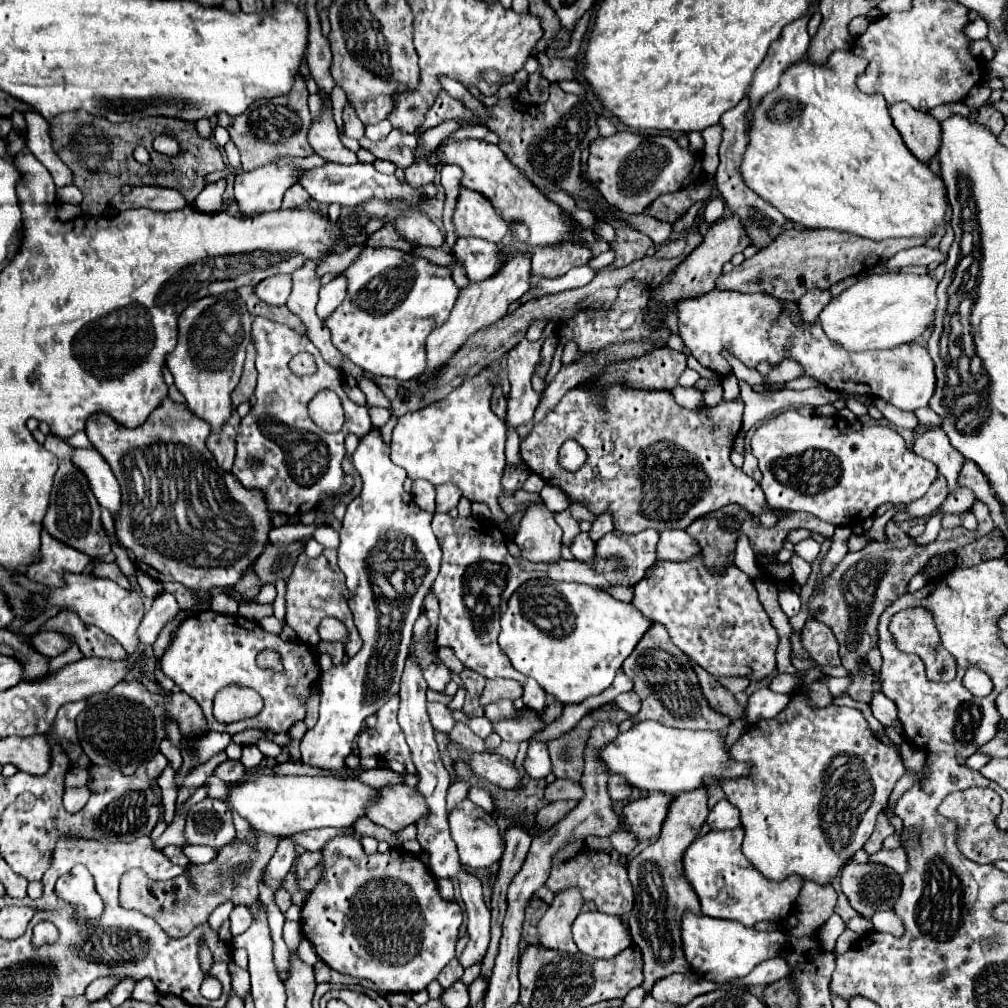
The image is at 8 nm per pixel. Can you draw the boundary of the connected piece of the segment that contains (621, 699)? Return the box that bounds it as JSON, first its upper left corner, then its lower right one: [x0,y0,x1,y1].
[614,690,640,716]

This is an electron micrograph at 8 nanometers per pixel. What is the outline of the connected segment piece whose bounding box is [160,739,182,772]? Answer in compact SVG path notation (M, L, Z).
M164 739L160 744L160 752L167 758L168 762L172 764L175 772L177 772L178 768L182 765L180 750L169 740Z

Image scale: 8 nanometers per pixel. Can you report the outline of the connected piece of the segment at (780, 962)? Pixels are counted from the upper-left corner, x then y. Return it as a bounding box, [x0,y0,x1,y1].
[730,958,792,986]

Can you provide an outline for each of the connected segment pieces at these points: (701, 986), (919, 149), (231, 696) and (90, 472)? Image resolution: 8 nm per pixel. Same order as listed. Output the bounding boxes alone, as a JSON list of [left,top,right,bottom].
[[652,974,718,1004],[890,102,940,162],[214,686,262,722],[74,448,122,518]]

